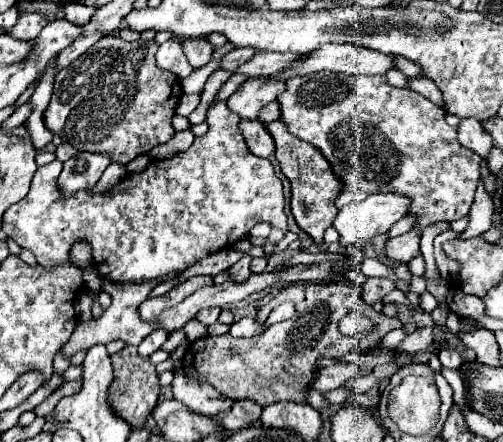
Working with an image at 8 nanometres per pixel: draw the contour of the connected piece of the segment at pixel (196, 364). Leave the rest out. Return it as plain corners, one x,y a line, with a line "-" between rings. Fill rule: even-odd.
296,283
282,289
264,307
258,309
256,321
264,327
268,313
280,305
292,301
296,313
292,319
270,325
256,337
232,337
232,335
206,335
190,343
184,353
182,369
188,377
198,381
208,381
216,391
232,401
256,401
260,407
272,405
276,401
308,403
306,395
312,389
314,375
318,371
318,361
324,357
344,357
358,349
358,339
344,337
338,331
338,321
348,309
364,307
360,299
360,287
352,283
-
230,349
238,349
238,355
230,355

